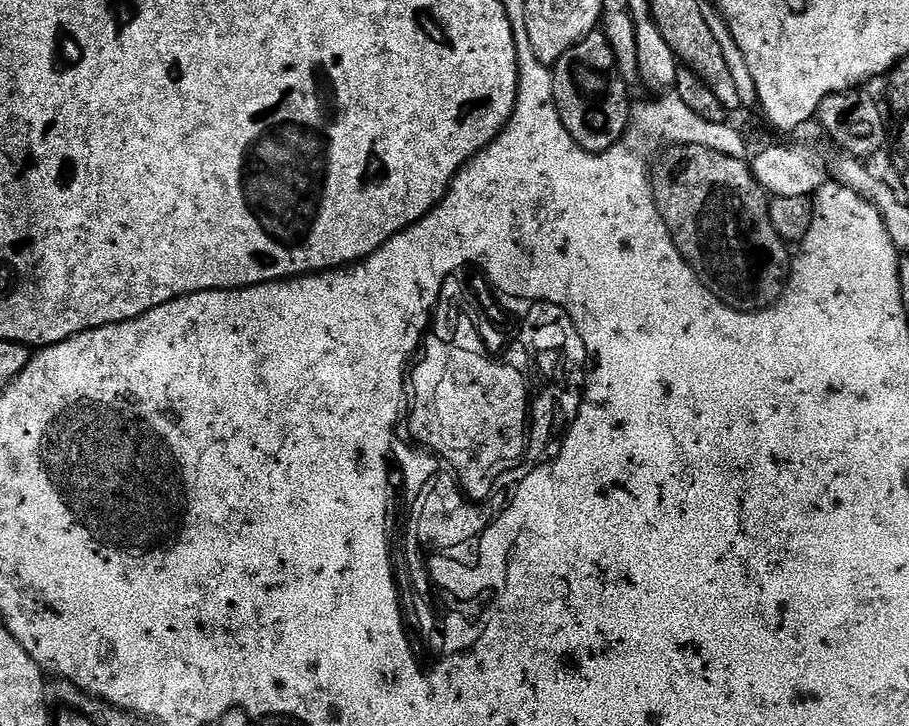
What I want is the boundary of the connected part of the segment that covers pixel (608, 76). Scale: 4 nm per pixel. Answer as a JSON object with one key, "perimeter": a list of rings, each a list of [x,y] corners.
{"perimeter":[[[603,30],[582,38],[558,62],[551,65],[554,78],[554,102],[562,118],[562,126],[578,146],[587,152],[605,152],[619,144],[630,123],[628,92],[630,86],[618,70],[614,50]]]}

